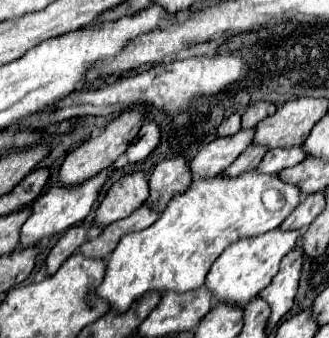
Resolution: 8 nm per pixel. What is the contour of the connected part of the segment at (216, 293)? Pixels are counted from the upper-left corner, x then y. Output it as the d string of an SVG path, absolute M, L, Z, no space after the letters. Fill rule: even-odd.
M273 229L273 231L263 233L263 235L257 235L257 237L251 237L251 239L241 239L237 243L229 245L219 255L219 259L211 265L211 269L205 277L205 285L213 293L213 299L217 303L231 303L231 305L239 305L239 307L247 305L277 275L283 255L289 253L295 247L297 237L299 237L299 231Z

